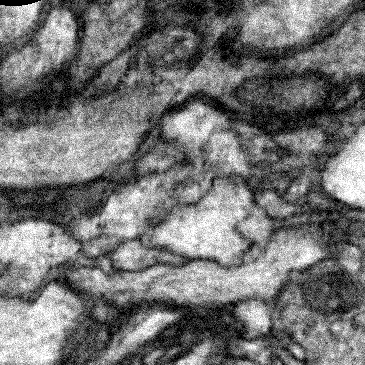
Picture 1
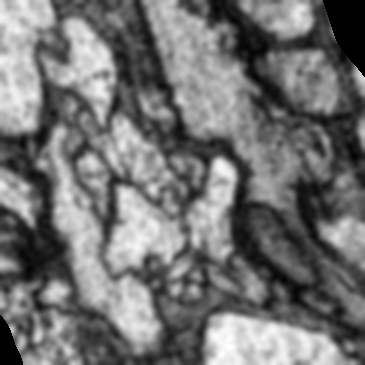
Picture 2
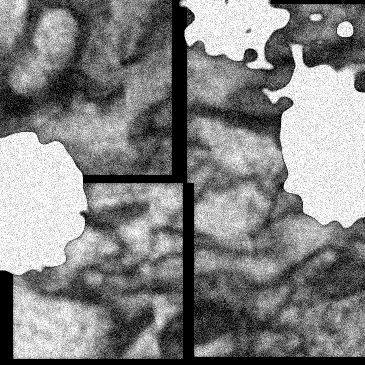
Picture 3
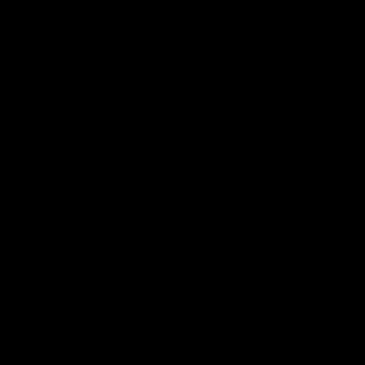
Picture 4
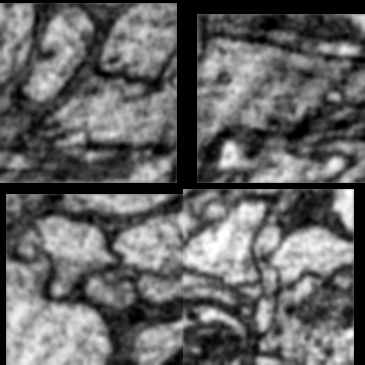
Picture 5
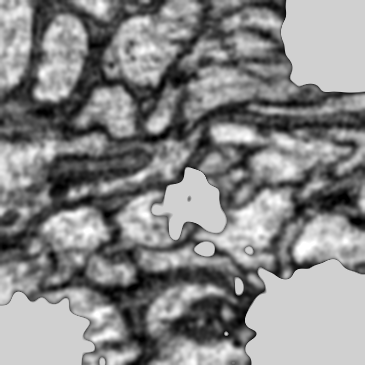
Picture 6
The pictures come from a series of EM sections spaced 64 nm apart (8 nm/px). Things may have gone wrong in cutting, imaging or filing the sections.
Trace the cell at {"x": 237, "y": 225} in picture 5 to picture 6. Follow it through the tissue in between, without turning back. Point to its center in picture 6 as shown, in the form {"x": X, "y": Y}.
{"x": 248, "y": 235}

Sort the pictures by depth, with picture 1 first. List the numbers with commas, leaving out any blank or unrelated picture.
1, 2, 3, 5, 6

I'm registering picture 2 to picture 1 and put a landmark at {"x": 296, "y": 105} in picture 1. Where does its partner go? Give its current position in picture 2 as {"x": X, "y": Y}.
{"x": 279, "y": 263}

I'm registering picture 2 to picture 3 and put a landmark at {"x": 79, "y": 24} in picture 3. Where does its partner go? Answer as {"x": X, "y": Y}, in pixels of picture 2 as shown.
{"x": 305, "y": 41}

